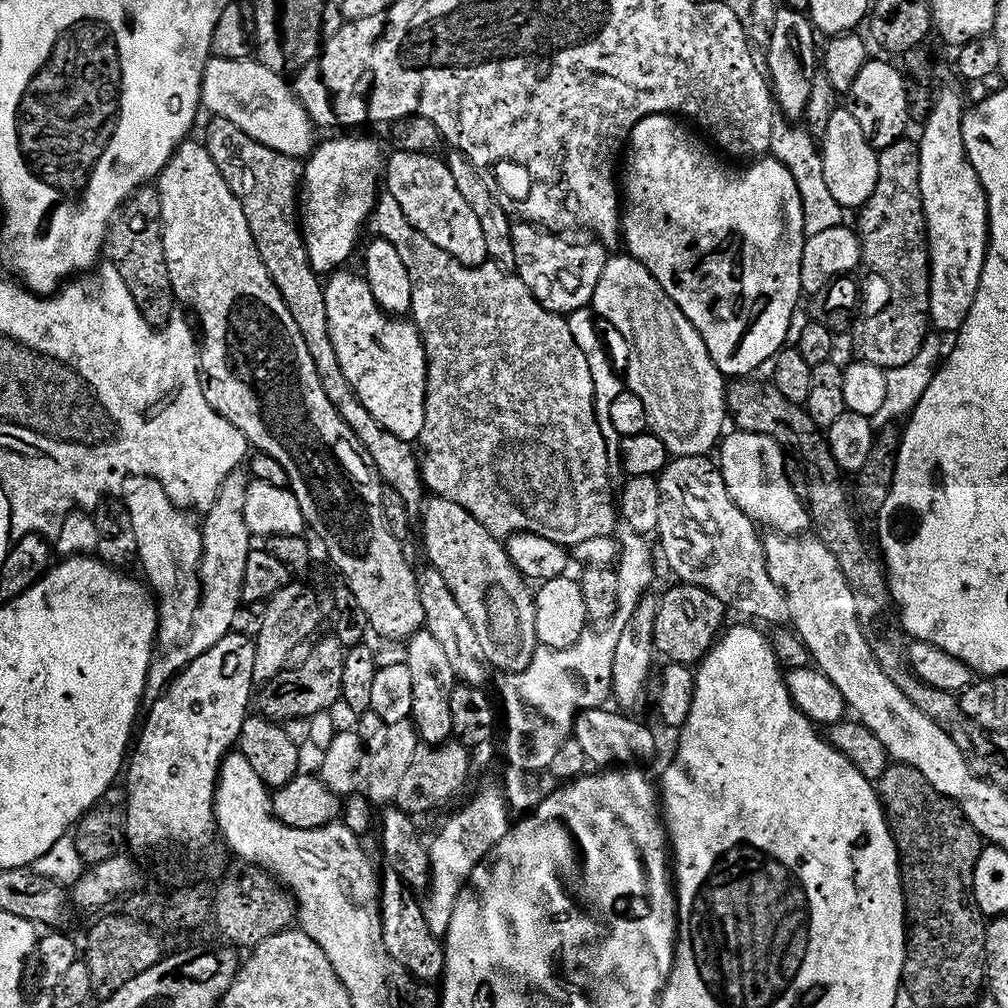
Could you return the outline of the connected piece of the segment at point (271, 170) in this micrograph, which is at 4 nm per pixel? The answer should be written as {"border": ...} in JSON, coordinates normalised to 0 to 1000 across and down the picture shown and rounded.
{"border":[[[217,117],[207,120],[204,146],[208,157],[212,157],[212,165],[216,165],[220,177],[224,177],[228,188],[236,196],[244,212],[248,232],[252,232],[256,252],[272,284],[280,292],[292,319],[296,319],[300,335],[304,335],[304,347],[308,347],[308,355],[312,355],[312,363],[323,387],[323,395],[327,395],[337,414],[346,423],[357,425],[359,419],[367,416],[369,412],[353,394],[353,388],[347,383],[343,371],[339,371],[339,363],[335,359],[335,351],[327,335],[321,282],[310,266],[306,246],[302,243],[301,229],[296,225],[296,199],[300,194],[299,160],[292,155],[269,151],[255,139],[249,139],[244,132],[236,129],[236,125],[228,121]]]}

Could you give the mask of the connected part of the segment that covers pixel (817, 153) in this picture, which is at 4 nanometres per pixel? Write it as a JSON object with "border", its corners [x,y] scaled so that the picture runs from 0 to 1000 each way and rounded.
{"border":[[[772,117],[768,121],[766,130],[765,154],[776,165],[780,165],[780,169],[784,169],[792,185],[792,192],[796,196],[798,209],[798,233],[804,235],[808,232],[815,232],[815,228],[834,225],[838,221],[839,210],[829,199],[827,192],[823,192],[823,185],[819,185],[817,156],[811,140],[797,126],[794,127],[781,123],[778,117]]]}

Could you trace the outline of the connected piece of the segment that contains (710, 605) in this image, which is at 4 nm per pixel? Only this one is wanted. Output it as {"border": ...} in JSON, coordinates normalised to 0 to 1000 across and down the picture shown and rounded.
{"border":[[[672,578],[671,583],[654,592],[653,609],[649,613],[647,637],[652,648],[668,659],[690,661],[706,646],[712,632],[719,626],[720,604],[716,596],[688,579]]]}

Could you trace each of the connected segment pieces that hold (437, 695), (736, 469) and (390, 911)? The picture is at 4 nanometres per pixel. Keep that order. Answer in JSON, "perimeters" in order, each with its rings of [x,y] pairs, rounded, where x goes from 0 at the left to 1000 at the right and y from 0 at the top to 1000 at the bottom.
{"perimeters":[[[[418,625],[410,630],[403,643],[405,643],[403,658],[410,674],[411,700],[407,712],[420,739],[433,741],[441,738],[449,731],[446,688],[449,688],[452,682],[452,676],[448,662],[438,642],[437,642],[437,638],[425,626]]],[[[733,427],[727,430],[719,432],[712,444],[712,463],[724,494],[751,521],[763,520],[765,527],[775,532],[797,533],[798,527],[803,527],[804,513],[800,500],[788,490],[773,436]]],[[[388,863],[382,866],[379,869],[375,894],[379,935],[385,943],[386,953],[406,964],[418,976],[432,977],[440,966],[440,938],[438,930],[427,927],[420,896],[409,890],[412,888],[395,866]]]]}

